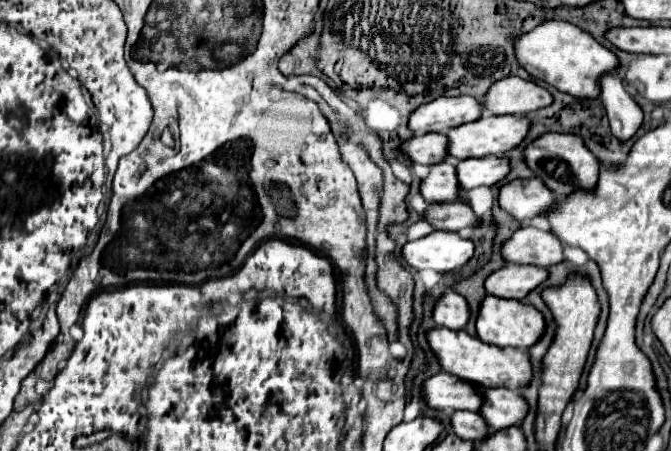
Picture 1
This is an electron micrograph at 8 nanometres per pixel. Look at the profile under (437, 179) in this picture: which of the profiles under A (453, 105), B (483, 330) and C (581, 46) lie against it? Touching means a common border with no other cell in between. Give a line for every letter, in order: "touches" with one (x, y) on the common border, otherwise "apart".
A: apart
B: apart
C: apart

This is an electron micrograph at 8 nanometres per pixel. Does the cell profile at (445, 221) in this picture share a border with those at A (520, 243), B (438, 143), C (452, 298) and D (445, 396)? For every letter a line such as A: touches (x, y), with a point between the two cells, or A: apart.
A: apart
B: apart
C: apart
D: apart

